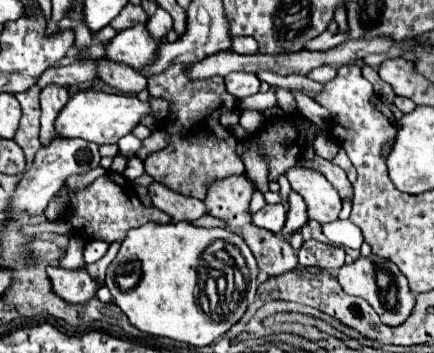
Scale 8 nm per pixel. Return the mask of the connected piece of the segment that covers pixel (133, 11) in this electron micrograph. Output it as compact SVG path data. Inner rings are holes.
M127 5L113 21L111 21L111 27L115 31L121 31L121 29L127 29L127 27L133 27L133 25L139 25L139 23L145 23L149 17L145 13L145 9L141 5Z

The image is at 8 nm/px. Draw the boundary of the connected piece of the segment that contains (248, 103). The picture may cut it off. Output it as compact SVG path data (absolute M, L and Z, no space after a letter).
M269 87L269 91L265 93L257 93L253 97L247 97L243 101L237 103L239 109L257 109L257 111L265 111L267 107L273 107L277 101L275 101L275 93L277 93L277 87Z

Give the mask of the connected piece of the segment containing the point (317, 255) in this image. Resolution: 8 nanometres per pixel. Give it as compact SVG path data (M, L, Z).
M309 239L299 249L299 263L303 267L319 267L325 271L337 271L345 265L345 249L335 245L325 245Z

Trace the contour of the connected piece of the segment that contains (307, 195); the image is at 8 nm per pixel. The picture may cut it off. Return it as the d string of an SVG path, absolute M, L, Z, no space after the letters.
M305 167L287 169L285 175L291 187L303 195L307 203L307 213L311 219L319 223L329 223L339 217L341 197L337 189L329 185L325 175L317 173L315 169L305 169Z

